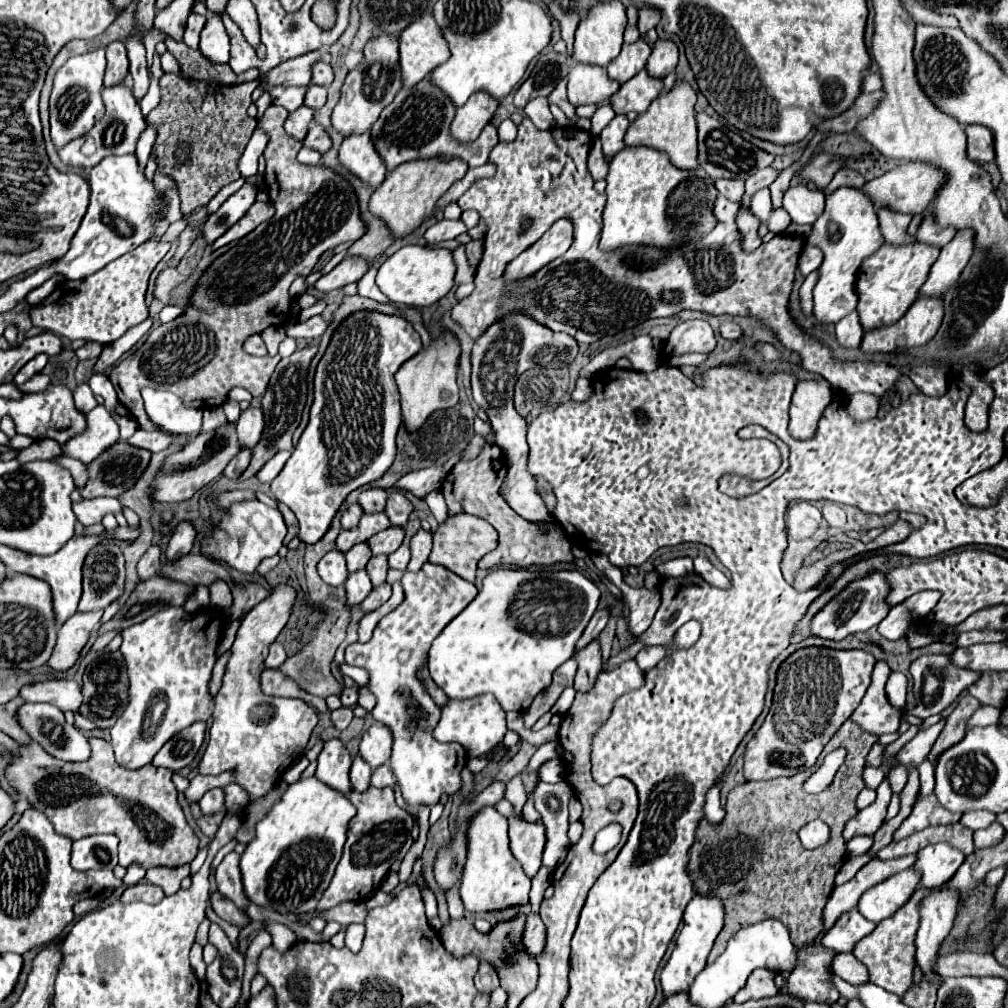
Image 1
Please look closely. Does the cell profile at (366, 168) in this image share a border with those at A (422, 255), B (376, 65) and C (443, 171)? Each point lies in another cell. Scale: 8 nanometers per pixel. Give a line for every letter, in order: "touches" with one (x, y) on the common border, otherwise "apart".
A: apart
B: touches (356, 134)
C: touches (382, 181)

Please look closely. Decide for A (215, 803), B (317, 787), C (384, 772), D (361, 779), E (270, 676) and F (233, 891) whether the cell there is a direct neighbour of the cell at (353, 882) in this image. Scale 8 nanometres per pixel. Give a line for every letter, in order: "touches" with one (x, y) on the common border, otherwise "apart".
A: apart
B: touches (342, 847)
C: touches (381, 787)
D: touches (361, 790)
E: apart
F: apart

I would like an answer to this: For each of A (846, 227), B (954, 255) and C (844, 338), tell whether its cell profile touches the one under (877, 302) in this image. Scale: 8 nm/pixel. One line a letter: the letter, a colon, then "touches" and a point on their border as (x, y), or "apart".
A: touches (858, 275)
B: touches (929, 272)
C: touches (859, 322)

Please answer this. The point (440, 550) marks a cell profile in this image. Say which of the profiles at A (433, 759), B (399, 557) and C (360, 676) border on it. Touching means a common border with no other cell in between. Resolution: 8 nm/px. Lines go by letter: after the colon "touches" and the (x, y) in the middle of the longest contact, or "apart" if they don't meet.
A: touches (451, 571)
B: apart
C: apart

